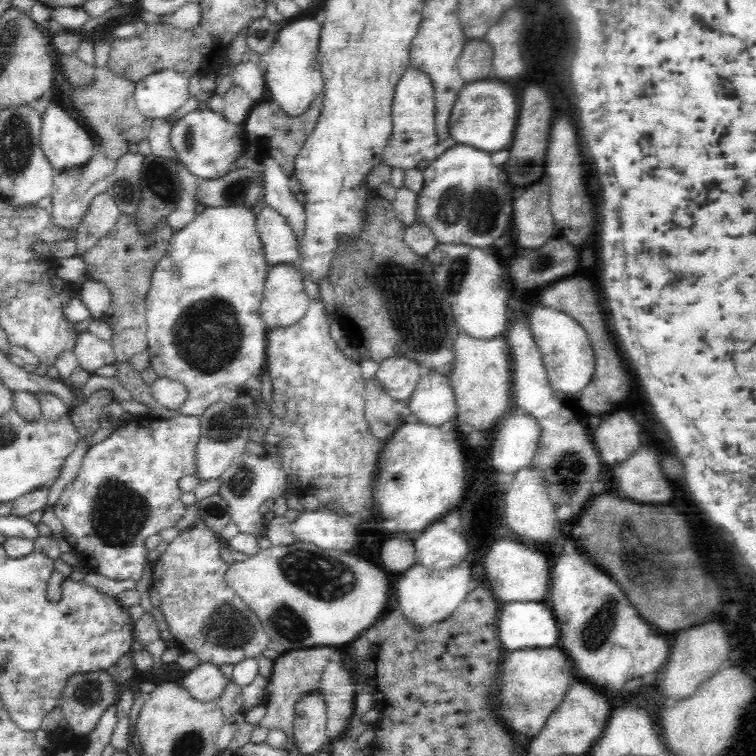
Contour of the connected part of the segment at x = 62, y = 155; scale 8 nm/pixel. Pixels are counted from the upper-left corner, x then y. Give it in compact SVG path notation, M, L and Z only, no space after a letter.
M51 99L41 115L40 144L54 170L68 170L68 168L86 164L97 148L94 145L94 137L88 128L80 126L76 118L72 118L66 109L58 106Z

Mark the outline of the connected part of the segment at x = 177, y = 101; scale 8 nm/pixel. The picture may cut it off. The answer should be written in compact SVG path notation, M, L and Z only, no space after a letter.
M164 69L134 83L134 102L150 119L168 119L191 97L189 79L174 69Z

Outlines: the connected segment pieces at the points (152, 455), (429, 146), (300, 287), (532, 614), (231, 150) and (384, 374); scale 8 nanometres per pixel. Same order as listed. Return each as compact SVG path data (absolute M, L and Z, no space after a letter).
M179 413L175 417L169 419L157 418L154 416L148 417L134 417L127 422L124 427L116 429L114 432L106 437L101 442L94 444L92 448L88 449L78 476L66 485L59 497L59 499L53 505L55 515L60 519L62 523L62 530L74 540L74 551L77 559L80 561L82 567L88 571L94 571L106 578L112 580L132 580L139 581L143 574L144 569L148 565L147 550L145 542L146 538L154 534L161 534L164 529L174 529L177 527L178 522L186 510L186 505L180 500L182 496L182 490L178 487L178 480L183 476L197 476L198 468L196 467L196 450L198 450L198 441L201 435L201 424L200 419L197 416L186 416L185 414Z
M414 66L408 67L400 77L391 106L393 131L382 155L382 162L388 164L392 169L403 168L407 171L416 168L422 160L428 160L430 163L436 160L438 138L435 134L434 89L429 75Z
M297 263L271 265L260 305L260 317L267 329L298 324L308 307L304 277Z
M508 602L502 606L497 621L497 635L506 650L550 648L560 640L558 621L548 602Z
M210 107L196 109L184 114L177 122L172 123L170 146L177 152L181 162L193 175L203 179L214 179L224 176L233 168L233 163L240 154L248 153L246 136L235 129L220 112Z
M394 355L379 362L379 369L374 378L395 401L408 402L421 374L422 368L416 361L406 356Z

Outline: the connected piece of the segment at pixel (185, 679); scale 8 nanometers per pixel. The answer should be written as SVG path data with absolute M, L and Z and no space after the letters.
M201 662L196 668L183 673L180 678L180 684L200 702L218 700L227 681L220 667L210 662Z

